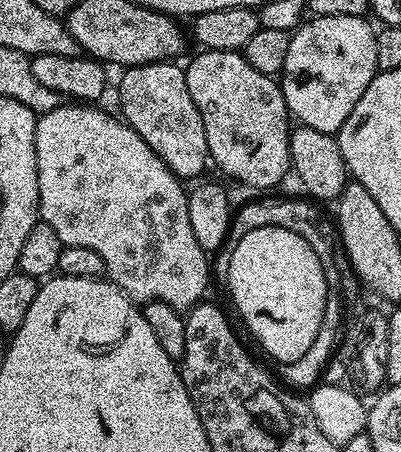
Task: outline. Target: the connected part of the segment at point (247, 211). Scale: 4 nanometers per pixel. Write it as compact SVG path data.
M263 194L260 200L247 200L243 205L234 209L231 217L231 225L227 231L227 237L223 243L223 247L219 249L217 256L220 261L227 261L231 256L233 246L237 242L241 242L241 238L245 238L245 234L249 234L249 230L261 230L261 226L277 226L284 225L288 228L295 229L297 234L301 234L301 238L305 238L305 242L309 242L313 246L313 250L317 254L317 258L321 258L321 270L325 270L325 278L327 279L327 287L331 289L327 294L327 313L323 315L321 322L321 330L317 330L317 338L313 338L313 346L309 346L309 350L305 350L305 354L297 362L282 365L283 372L282 383L290 386L295 390L310 390L320 383L323 378L323 370L327 366L328 360L331 359L332 352L337 347L339 336L339 304L340 293L335 291L339 287L339 270L335 256L337 253L337 228L330 219L322 220L319 212L306 199L303 200L286 200L283 196L275 196L279 194Z

